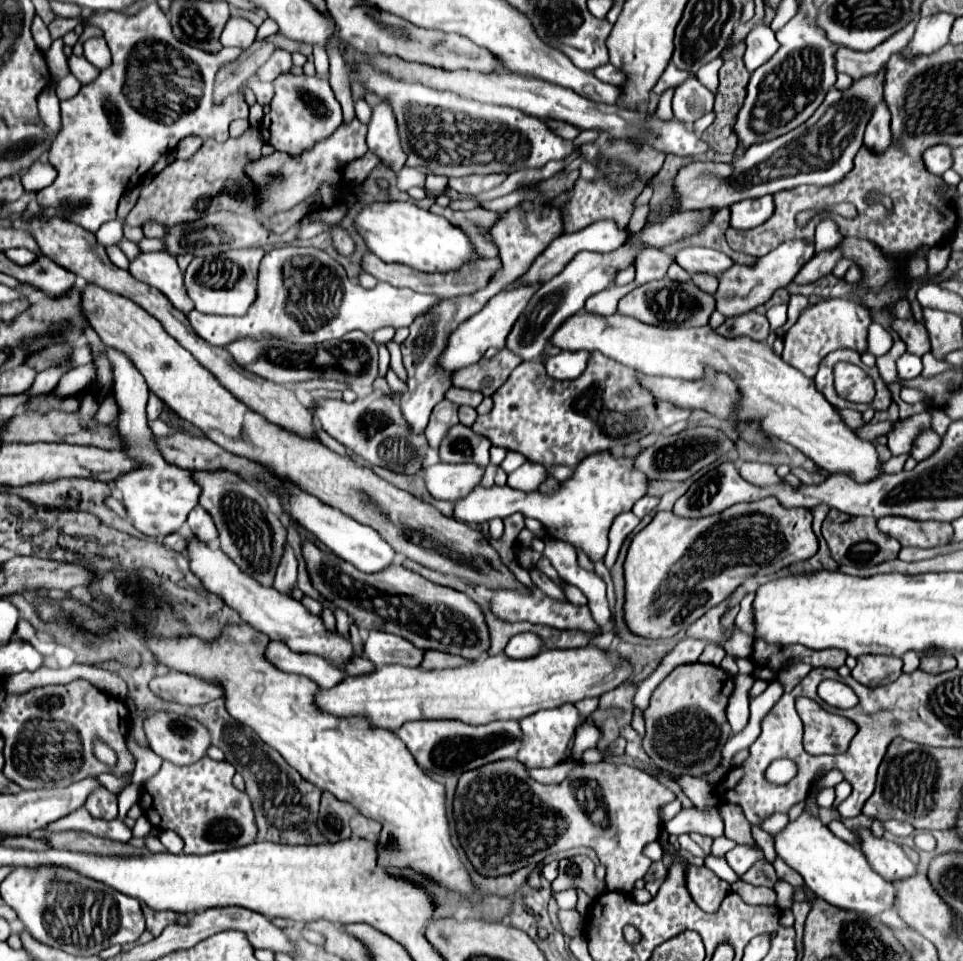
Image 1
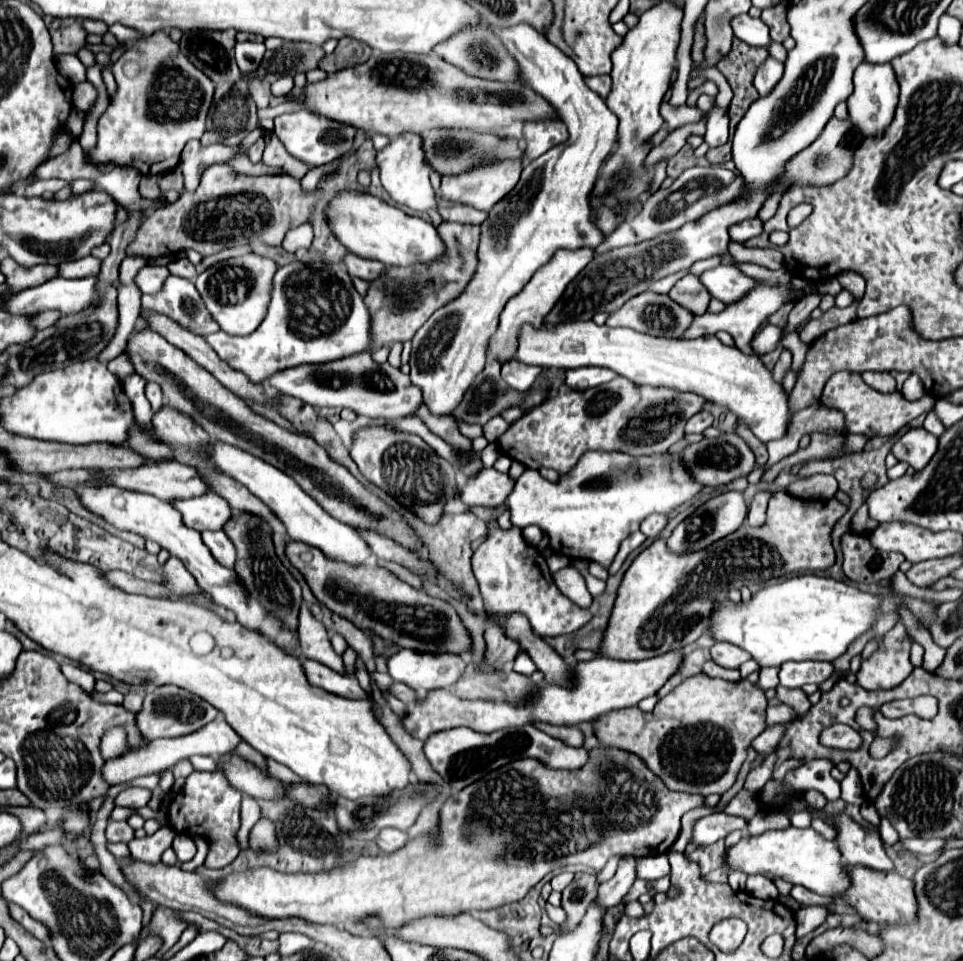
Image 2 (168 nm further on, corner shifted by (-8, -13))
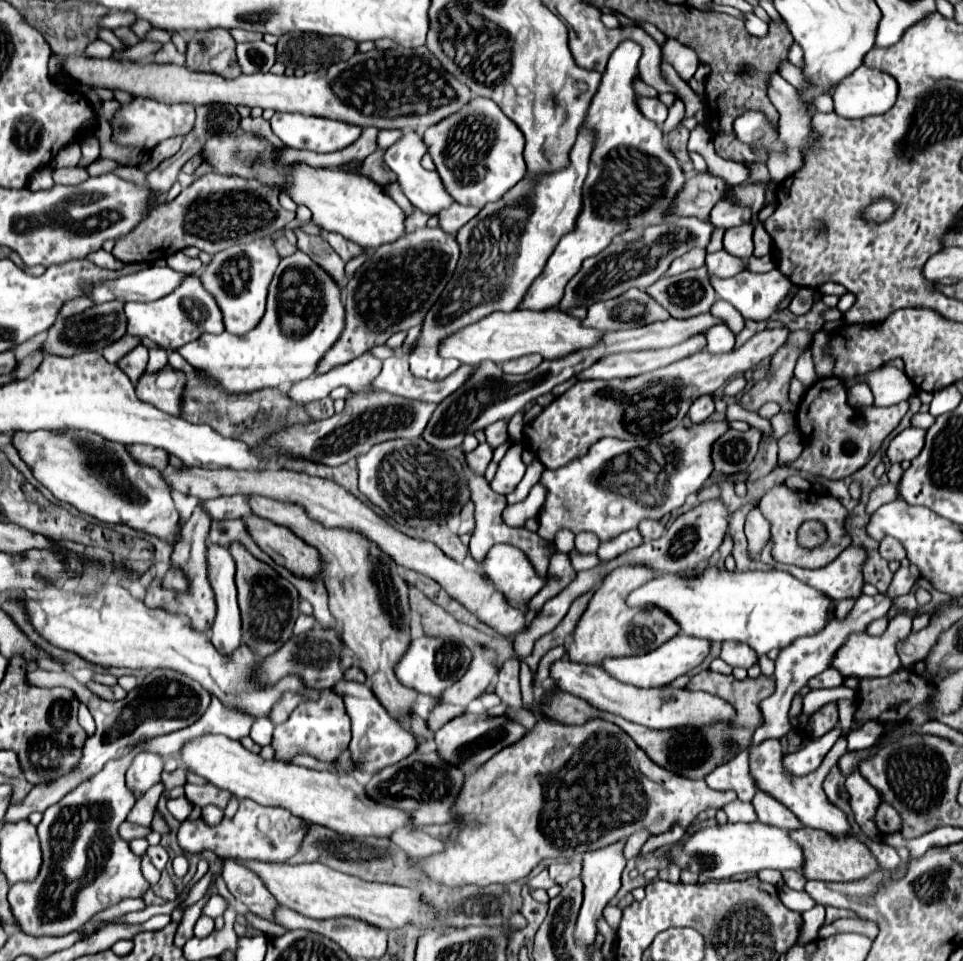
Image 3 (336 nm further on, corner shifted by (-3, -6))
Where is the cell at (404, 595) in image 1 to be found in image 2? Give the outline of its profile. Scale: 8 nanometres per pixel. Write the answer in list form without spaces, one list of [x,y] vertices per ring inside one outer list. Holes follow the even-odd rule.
[[[287,542],[285,556],[303,574],[313,596],[335,614],[351,620],[357,628],[373,630],[377,636],[417,652],[469,654],[471,638],[453,606],[411,588],[389,570],[379,566],[345,566],[345,562],[333,562],[321,550],[303,542]]]

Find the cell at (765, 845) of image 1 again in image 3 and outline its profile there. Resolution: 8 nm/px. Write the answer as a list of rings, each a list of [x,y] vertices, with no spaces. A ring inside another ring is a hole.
[[[786,870],[782,872],[782,876],[786,886],[788,886],[790,889],[796,891],[804,890],[807,880],[801,873],[794,870]]]

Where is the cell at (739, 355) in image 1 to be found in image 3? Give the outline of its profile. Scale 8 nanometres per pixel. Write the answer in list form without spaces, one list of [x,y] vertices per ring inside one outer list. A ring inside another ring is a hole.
[[[516,309],[510,313],[496,311],[484,317],[482,321],[464,327],[464,331],[458,331],[456,335],[450,335],[448,339],[444,339],[444,343],[440,345],[440,355],[458,359],[460,363],[472,365],[472,367],[486,359],[494,363],[504,363],[508,359],[516,359],[530,353],[538,353],[544,359],[560,359],[580,349],[598,345],[606,333],[608,331],[586,327],[578,317],[572,317],[558,309],[548,309],[548,311]]]

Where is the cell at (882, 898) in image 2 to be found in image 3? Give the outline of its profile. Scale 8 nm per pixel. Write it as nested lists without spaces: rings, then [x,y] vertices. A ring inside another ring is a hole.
[[[810,827],[792,831],[792,835],[796,835],[796,841],[804,847],[804,855],[808,855],[808,863],[804,865],[806,879],[818,879],[828,883],[848,883],[848,881],[866,879],[868,875],[882,869],[876,857],[872,855],[872,851],[868,851],[868,847],[858,839],[832,839],[826,831],[816,831]]]

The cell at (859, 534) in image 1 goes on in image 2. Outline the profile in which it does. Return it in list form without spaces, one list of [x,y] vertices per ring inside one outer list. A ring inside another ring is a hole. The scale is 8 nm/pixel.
[[[849,532],[841,538],[841,550],[843,572],[857,584],[877,584],[885,578],[891,578],[905,560],[903,554],[875,550],[865,534],[855,532]]]

